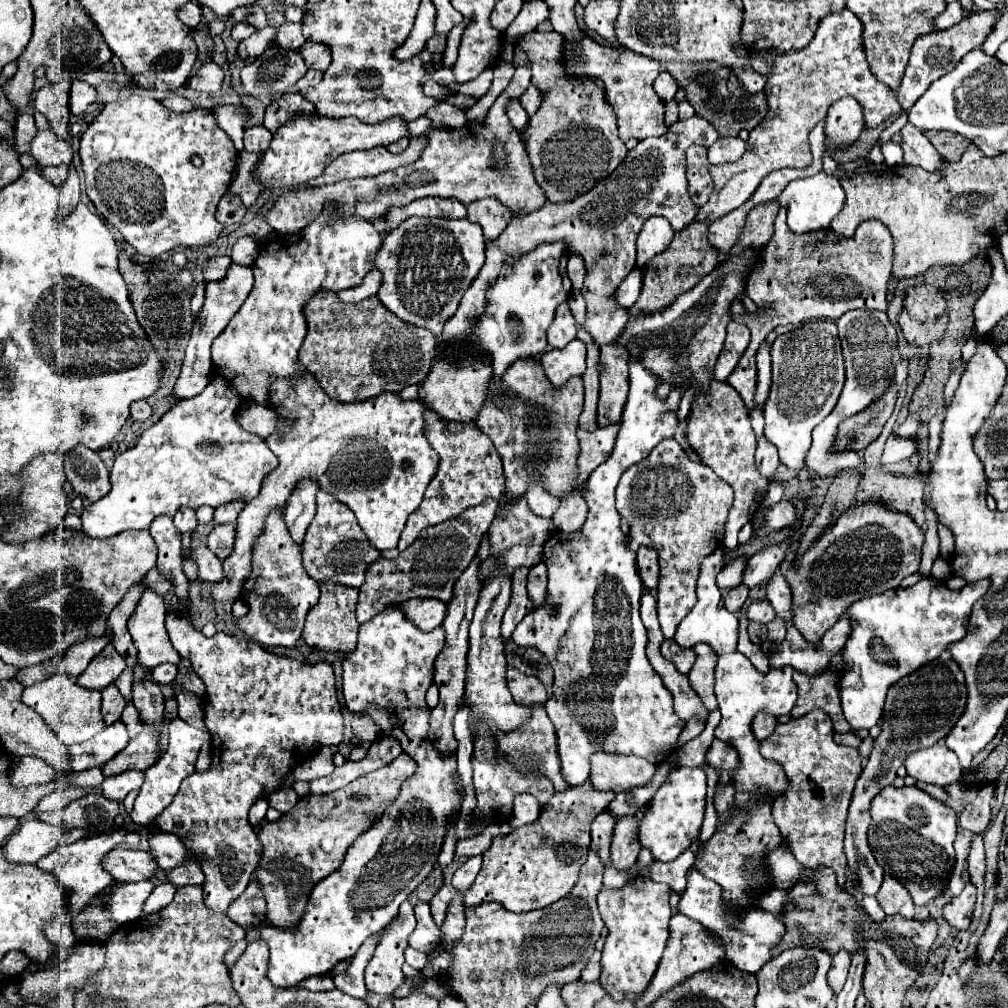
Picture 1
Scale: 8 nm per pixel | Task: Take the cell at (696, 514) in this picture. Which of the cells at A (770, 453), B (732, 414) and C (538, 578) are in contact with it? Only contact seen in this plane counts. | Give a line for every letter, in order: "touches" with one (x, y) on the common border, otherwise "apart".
A: apart
B: touches (724, 482)
C: apart

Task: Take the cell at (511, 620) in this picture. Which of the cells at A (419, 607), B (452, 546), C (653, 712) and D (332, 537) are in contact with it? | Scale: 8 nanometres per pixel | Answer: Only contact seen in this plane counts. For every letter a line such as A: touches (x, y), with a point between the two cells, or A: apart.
A: apart
B: apart
C: touches (519, 622)
D: apart

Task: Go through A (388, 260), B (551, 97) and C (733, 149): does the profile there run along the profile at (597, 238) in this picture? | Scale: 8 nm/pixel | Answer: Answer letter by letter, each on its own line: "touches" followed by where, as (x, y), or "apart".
A: touches (465, 290)
B: touches (593, 186)
C: touches (713, 142)

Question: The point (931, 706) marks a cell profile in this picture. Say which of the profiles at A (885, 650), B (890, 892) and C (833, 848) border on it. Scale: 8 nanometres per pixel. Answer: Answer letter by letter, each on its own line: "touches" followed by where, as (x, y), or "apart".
A: touches (903, 678)
B: touches (880, 885)
C: touches (846, 817)

